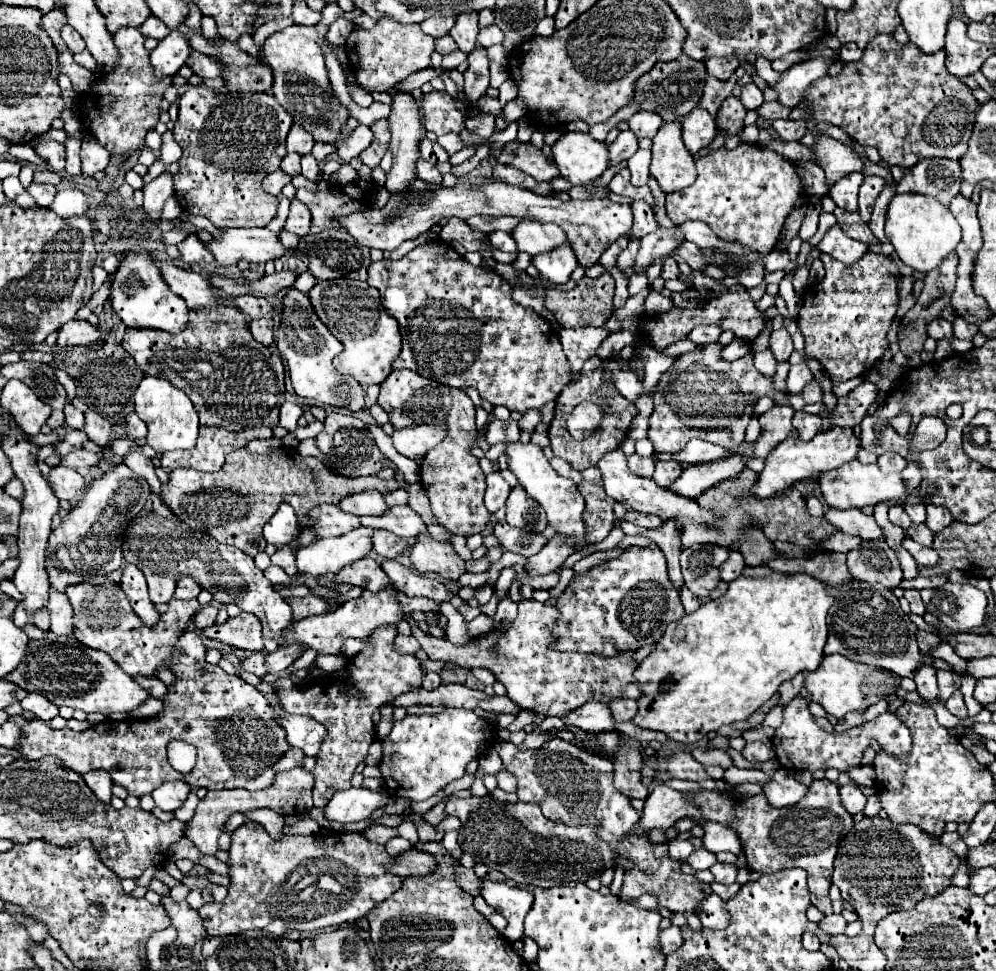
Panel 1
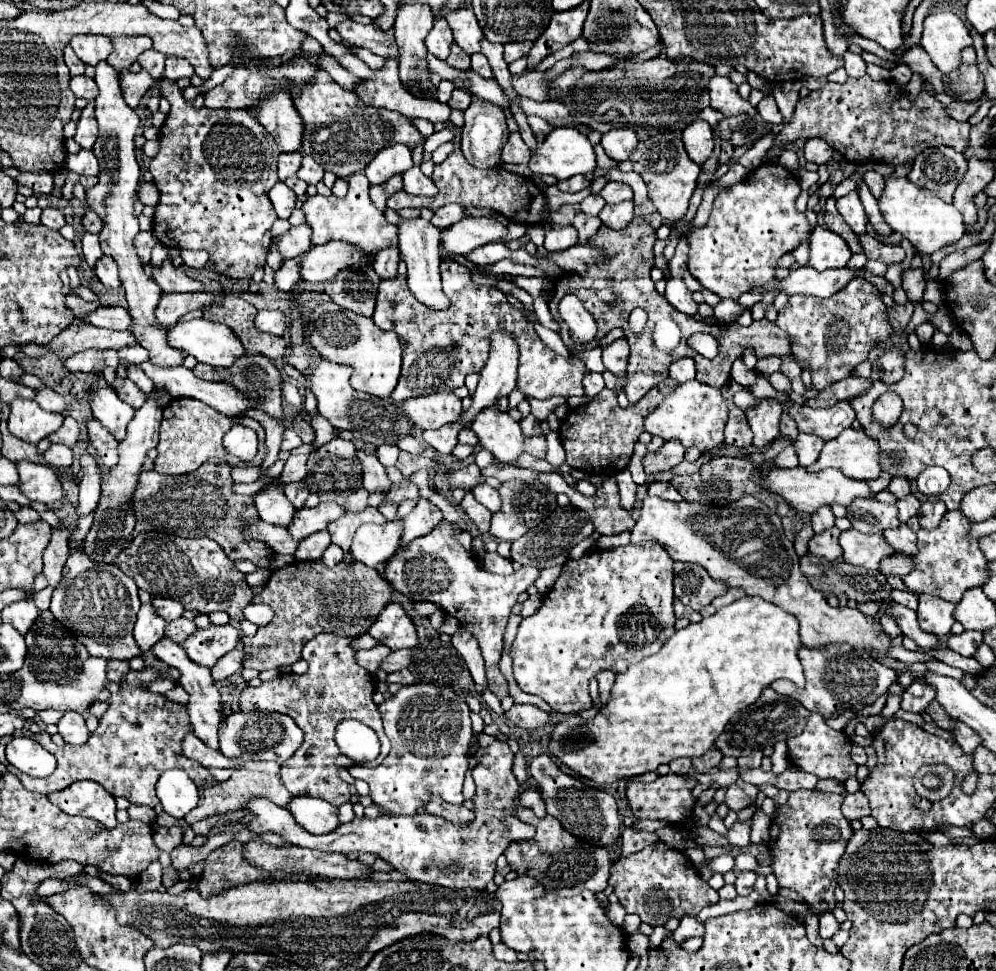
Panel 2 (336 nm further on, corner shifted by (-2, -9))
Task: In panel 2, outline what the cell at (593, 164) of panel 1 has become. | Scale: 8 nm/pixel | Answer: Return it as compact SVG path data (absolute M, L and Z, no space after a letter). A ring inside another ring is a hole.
M556 127L546 135L544 143L536 147L536 157L530 159L528 167L538 175L570 179L592 173L596 169L596 153L584 133L574 127Z

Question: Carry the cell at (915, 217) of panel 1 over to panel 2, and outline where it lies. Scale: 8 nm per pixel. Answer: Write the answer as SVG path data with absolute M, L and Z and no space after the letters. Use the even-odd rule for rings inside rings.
M888 177L884 195L878 201L884 221L890 225L892 231L906 237L918 253L932 255L934 251L940 251L956 241L962 239L966 233L966 223L962 219L962 213L954 209L954 205L944 203L934 193L916 187L906 177Z

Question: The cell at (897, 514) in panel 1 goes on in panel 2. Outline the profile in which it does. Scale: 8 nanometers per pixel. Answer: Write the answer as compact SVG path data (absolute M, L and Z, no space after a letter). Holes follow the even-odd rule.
M856 499L846 511L854 529L862 533L882 533L884 529L900 527L896 505L878 503L876 499Z

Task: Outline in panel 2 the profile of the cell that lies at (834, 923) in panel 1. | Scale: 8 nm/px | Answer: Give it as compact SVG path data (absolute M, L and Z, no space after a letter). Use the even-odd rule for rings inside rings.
M822 913L822 915L820 915L820 937L828 939L828 937L832 937L838 929L840 929L840 923L836 921L836 917L834 917L832 913Z

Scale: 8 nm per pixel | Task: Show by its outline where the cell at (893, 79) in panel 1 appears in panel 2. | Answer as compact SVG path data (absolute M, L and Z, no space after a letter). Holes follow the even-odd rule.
M864 75L860 79L848 77L842 85L826 83L822 89L800 99L788 125L774 135L774 145L768 155L778 157L788 143L810 137L826 139L826 143L850 163L886 163L900 167L912 165L914 159L930 147L946 145L964 153L970 137L970 123L950 119L950 115L946 115L946 107L936 99L932 83L924 77L920 93L916 99L910 99L900 83L892 79L874 81L870 75Z

